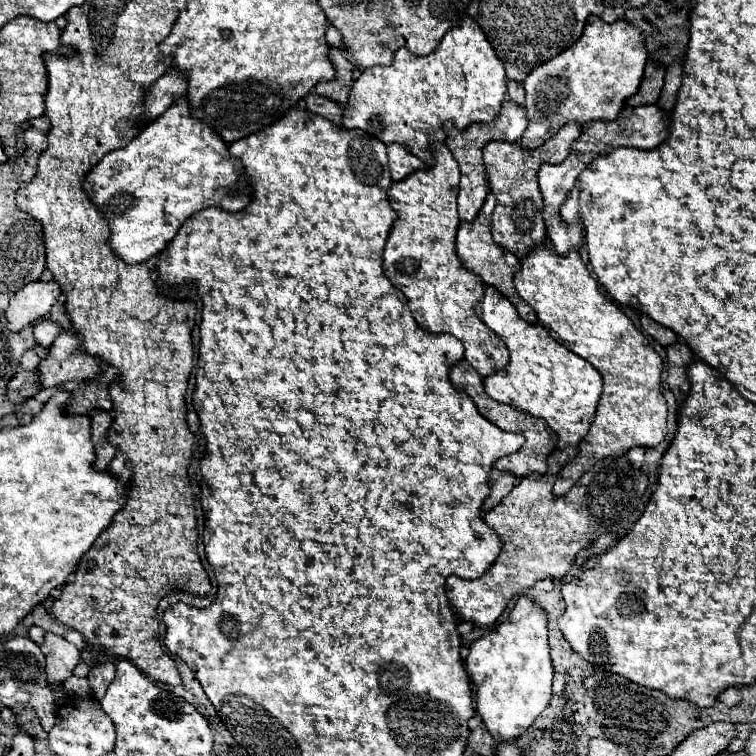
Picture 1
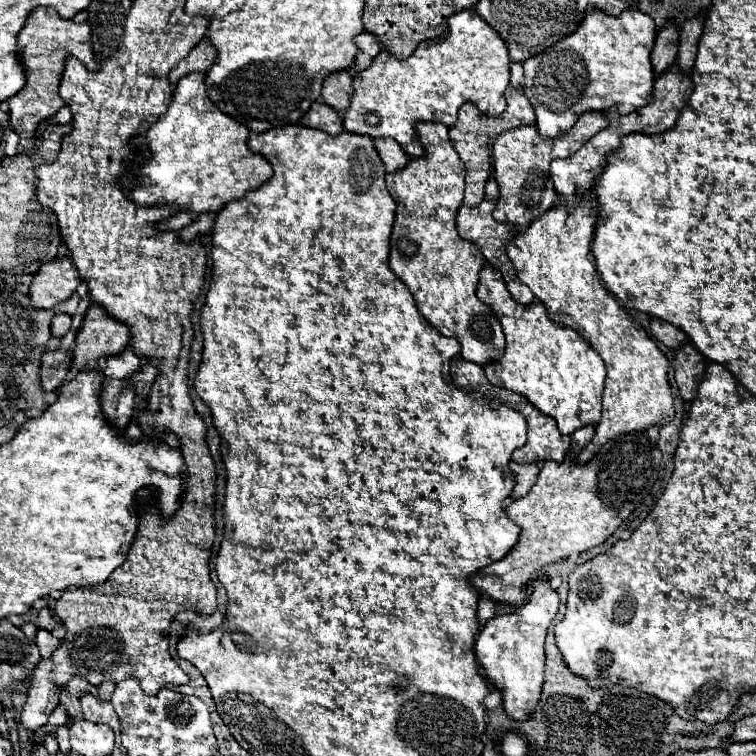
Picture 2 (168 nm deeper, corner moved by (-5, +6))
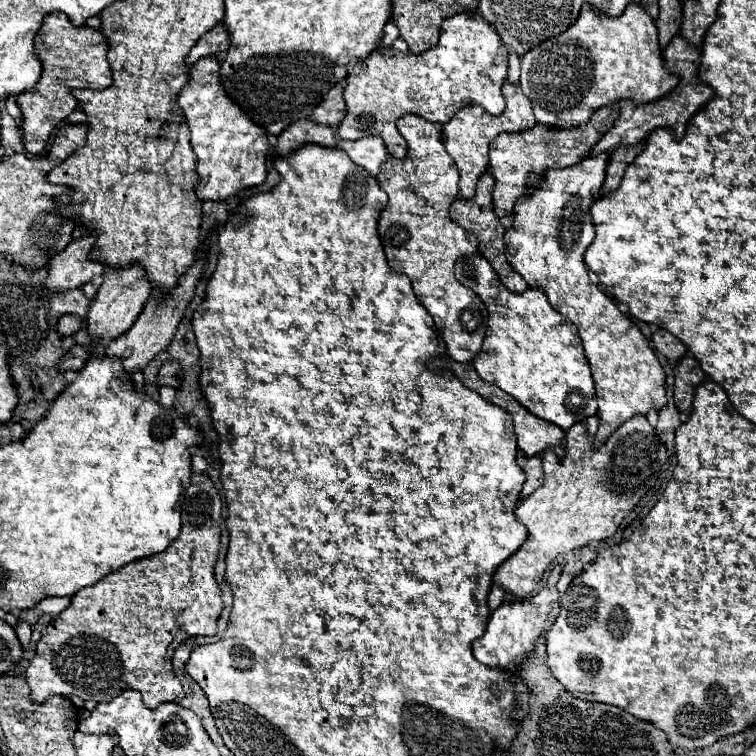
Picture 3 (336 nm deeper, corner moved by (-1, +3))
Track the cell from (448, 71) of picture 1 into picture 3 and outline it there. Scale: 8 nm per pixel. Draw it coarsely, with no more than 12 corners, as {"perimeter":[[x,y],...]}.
{"perimeter":[[484,17],[444,19],[436,47],[399,37],[350,61],[340,139],[382,137],[396,119],[448,123],[506,107],[508,49]]}

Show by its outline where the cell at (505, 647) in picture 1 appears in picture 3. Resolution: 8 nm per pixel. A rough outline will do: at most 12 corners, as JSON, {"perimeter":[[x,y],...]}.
{"perimeter":[[558,591],[502,603],[472,645],[488,667],[532,657]]}

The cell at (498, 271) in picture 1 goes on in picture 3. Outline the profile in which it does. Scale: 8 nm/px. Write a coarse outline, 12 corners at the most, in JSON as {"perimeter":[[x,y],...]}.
{"perimeter":[[494,177],[478,179],[472,199],[458,197],[450,217],[478,239],[478,251],[512,291],[528,289],[506,261],[512,215],[492,205]]}

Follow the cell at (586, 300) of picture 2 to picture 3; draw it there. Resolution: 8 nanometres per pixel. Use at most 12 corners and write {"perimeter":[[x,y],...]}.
{"perimeter":[[610,153],[516,201],[506,259],[578,329],[594,447],[666,405],[664,369],[582,259]]}

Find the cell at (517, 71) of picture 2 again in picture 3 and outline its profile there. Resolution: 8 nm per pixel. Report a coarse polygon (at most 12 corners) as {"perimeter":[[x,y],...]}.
{"perimeter":[[510,53],[507,81],[519,83],[520,57]]}

